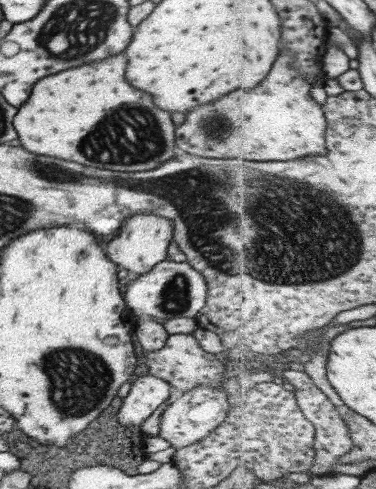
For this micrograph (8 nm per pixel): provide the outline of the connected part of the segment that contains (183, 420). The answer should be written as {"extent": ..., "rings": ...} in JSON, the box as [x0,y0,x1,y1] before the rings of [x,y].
{"extent":[158,386,230,450],"rings":[[[197,386],[192,388],[167,405],[159,417],[158,437],[166,440],[170,446],[179,450],[185,446],[195,444],[208,436],[209,432],[219,425],[230,409],[230,400],[224,390],[209,388],[209,386]]]}

